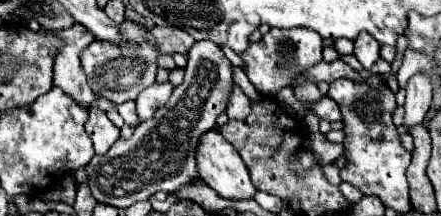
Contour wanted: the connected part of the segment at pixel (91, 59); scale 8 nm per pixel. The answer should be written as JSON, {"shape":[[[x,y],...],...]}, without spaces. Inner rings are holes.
{"shape":[[[124,20],[122,22],[122,36],[128,38],[128,40],[134,40],[138,44],[138,50],[126,50],[124,46],[114,46],[110,42],[92,42],[82,54],[82,68],[88,76],[88,82],[90,82],[90,88],[96,92],[96,94],[102,94],[106,96],[108,100],[116,102],[116,104],[122,104],[126,100],[134,100],[146,86],[150,86],[156,78],[154,74],[154,62],[156,62],[156,54],[154,54],[154,48],[142,38],[140,34],[140,26],[136,26],[136,22],[130,22],[130,20]]]}

